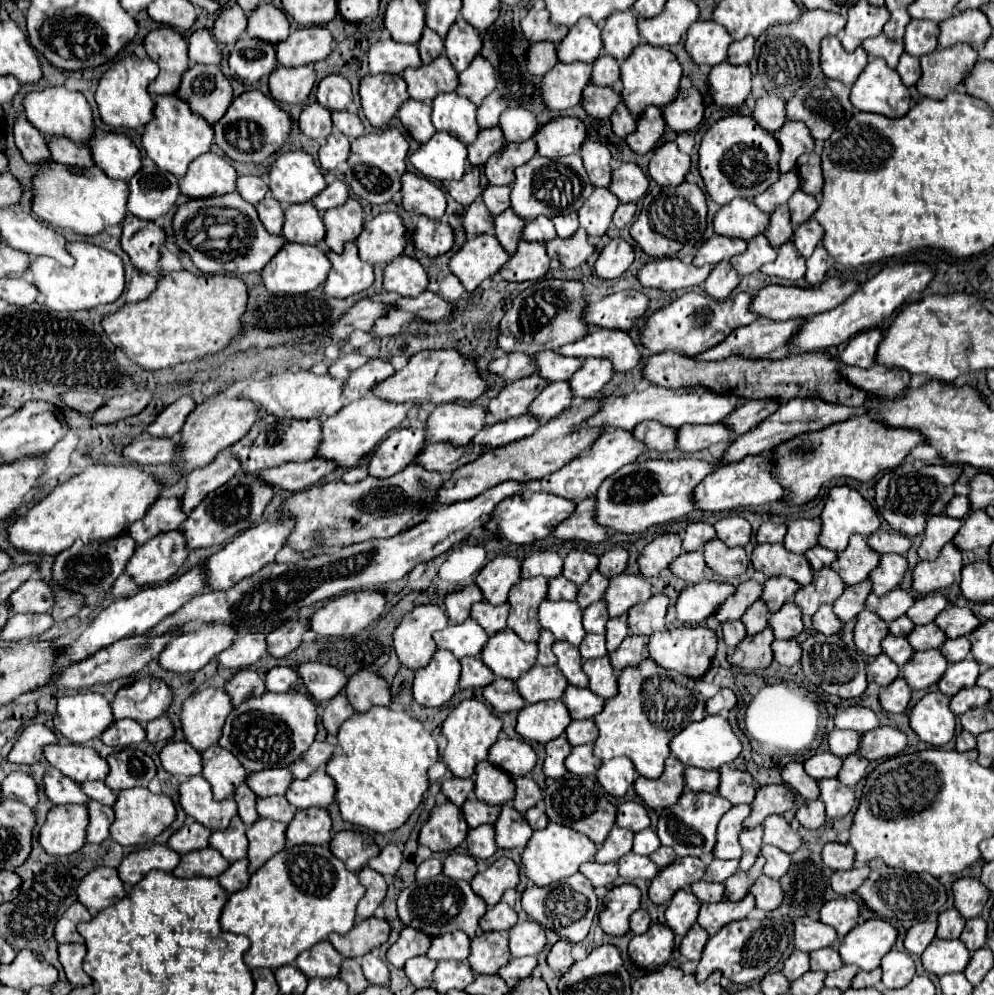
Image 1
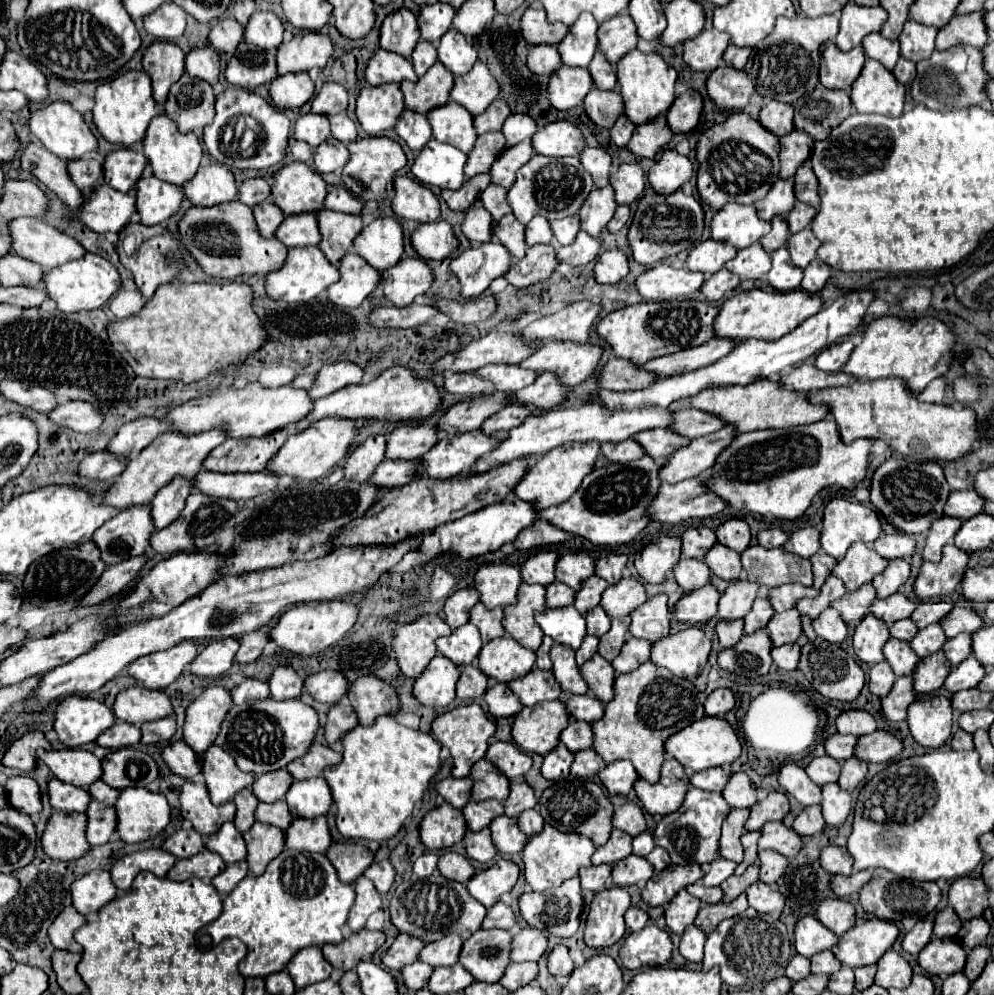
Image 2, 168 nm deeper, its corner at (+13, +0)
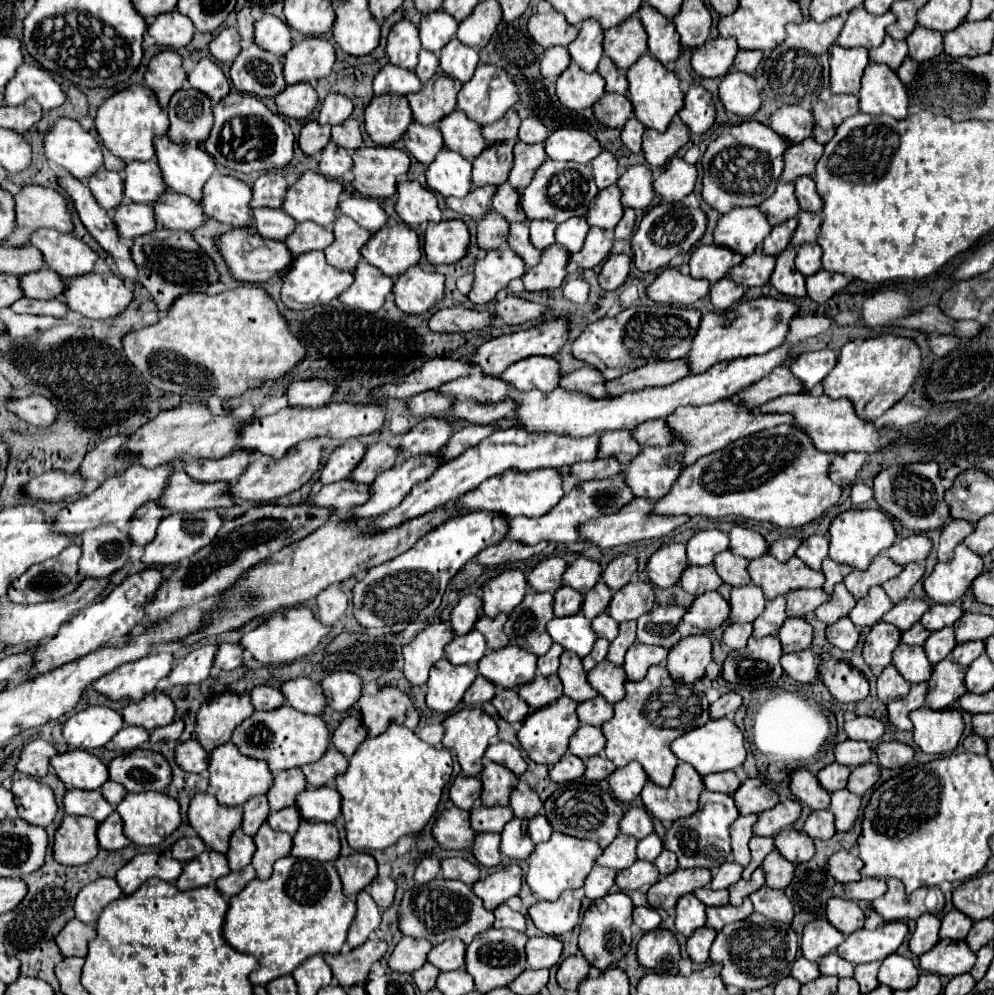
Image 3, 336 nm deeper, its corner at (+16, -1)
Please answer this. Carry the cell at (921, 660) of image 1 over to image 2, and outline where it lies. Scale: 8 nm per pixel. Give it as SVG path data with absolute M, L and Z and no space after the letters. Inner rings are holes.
M935 652L935 654L923 658L913 674L915 692L917 694L931 694L931 692L943 688L943 682L949 672L951 672L951 664L947 662L943 652Z

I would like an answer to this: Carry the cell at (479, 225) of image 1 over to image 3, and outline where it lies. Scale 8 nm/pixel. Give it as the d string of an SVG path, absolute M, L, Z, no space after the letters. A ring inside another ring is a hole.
M488 211L480 221L476 229L476 241L478 247L488 251L488 249L498 249L506 245L506 235L508 235L508 221L502 219L496 211Z

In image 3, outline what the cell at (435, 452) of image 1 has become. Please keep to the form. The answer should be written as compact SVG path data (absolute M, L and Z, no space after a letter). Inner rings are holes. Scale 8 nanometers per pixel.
M344 479L340 483L324 485L318 495L312 497L312 503L320 507L334 507L336 515L348 513L354 507L364 505L364 501L370 495L368 483L354 483L352 479Z

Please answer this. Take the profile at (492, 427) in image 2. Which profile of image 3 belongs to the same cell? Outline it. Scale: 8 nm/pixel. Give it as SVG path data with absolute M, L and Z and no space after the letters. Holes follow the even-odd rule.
M488 423L488 425L466 425L464 429L456 431L456 433L452 435L452 439L446 443L446 447L442 449L444 461L458 457L458 455L464 453L466 449L474 447L476 443L480 443L482 439L486 439L488 435L492 435L496 429L498 429L496 425Z

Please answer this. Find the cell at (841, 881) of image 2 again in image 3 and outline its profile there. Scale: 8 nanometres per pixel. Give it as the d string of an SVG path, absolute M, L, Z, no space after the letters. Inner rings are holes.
M862 877L856 883L846 883L844 893L852 901L872 901L886 891L886 881L878 877Z

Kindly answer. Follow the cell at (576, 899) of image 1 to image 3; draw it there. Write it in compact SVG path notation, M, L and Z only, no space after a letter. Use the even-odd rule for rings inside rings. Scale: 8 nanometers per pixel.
M568 889L560 895L558 901L540 901L528 909L532 923L546 935L562 935L572 931L580 917L580 901L572 895L574 891Z

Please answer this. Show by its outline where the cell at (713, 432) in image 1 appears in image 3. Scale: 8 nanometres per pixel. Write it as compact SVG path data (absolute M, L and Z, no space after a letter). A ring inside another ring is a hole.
M618 429L618 431L606 431L600 439L600 451L598 457L616 457L622 465L628 465L638 453L642 445L634 439L632 431Z

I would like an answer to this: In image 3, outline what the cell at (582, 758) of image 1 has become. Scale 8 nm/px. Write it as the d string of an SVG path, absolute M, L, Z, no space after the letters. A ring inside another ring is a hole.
M602 755L588 757L584 763L586 763L584 777L586 777L588 781L602 781L602 779L606 779L606 777L616 769L614 763L612 763L610 759L602 757Z

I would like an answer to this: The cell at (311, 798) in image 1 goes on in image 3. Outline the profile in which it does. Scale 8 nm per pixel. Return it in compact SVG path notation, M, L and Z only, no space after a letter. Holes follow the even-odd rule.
M330 785L306 787L296 795L296 807L306 821L334 821L340 815L340 793Z

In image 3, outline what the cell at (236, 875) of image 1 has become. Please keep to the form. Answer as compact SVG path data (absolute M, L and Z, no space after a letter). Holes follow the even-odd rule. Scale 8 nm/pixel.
M248 865L248 867L244 867L244 869L240 869L240 871L230 871L228 875L220 877L220 879L216 881L216 887L218 887L218 891L220 891L226 899L230 899L230 897L234 897L236 893L240 893L240 891L244 889L244 885L246 885L248 881L252 881L254 877L256 877L254 867Z

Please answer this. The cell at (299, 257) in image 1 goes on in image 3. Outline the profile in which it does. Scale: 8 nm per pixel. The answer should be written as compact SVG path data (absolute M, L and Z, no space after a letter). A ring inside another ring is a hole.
M308 251L304 255L294 257L290 269L282 275L282 291L280 291L280 297L282 297L282 303L288 309L306 309L308 305L332 301L346 287L350 287L352 279L354 279L352 273L340 271L340 269L328 265L322 251Z

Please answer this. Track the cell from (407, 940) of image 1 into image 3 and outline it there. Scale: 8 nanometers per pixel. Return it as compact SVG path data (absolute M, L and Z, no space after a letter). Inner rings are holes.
M402 937L388 957L388 967L398 973L412 973L426 963L426 955L432 945L426 939Z

